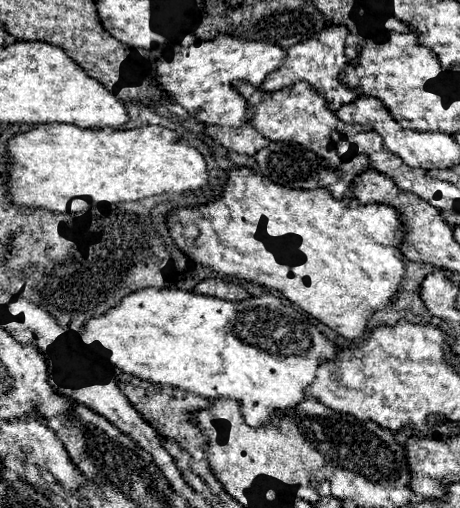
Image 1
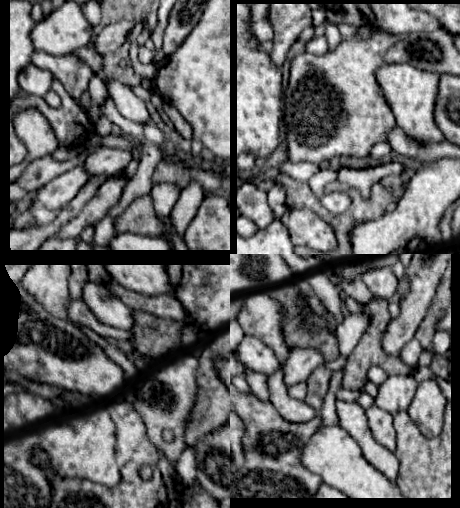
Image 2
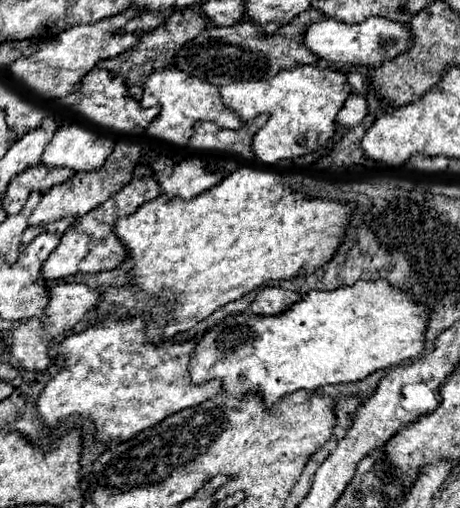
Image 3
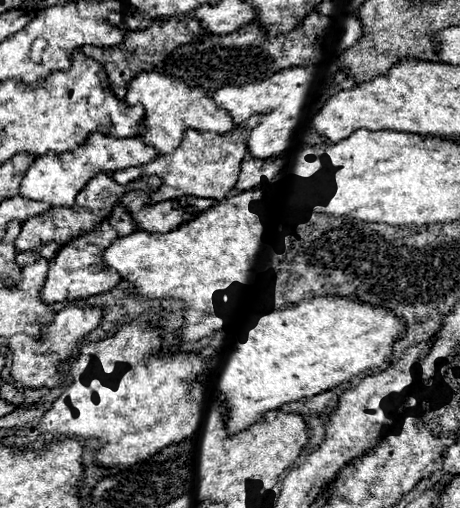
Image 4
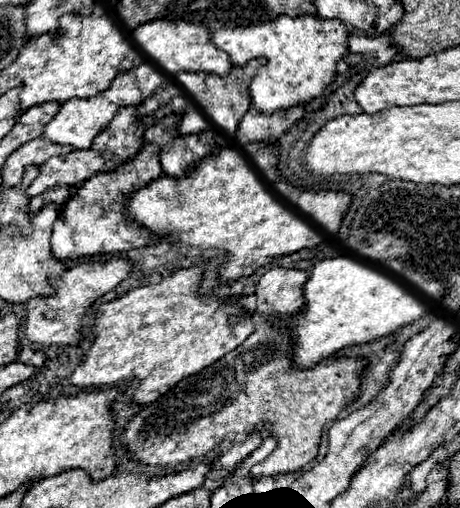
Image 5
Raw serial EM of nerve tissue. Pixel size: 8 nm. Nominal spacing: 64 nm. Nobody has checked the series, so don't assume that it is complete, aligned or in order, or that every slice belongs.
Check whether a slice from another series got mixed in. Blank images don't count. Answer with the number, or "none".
2

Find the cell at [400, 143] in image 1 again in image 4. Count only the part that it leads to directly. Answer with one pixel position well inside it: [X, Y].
[56, 178]

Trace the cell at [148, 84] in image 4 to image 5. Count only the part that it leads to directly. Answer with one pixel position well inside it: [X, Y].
[167, 49]

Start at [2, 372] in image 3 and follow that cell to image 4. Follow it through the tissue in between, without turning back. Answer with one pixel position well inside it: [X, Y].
[8, 392]

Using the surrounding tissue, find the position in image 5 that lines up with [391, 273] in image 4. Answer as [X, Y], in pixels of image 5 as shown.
[423, 237]

